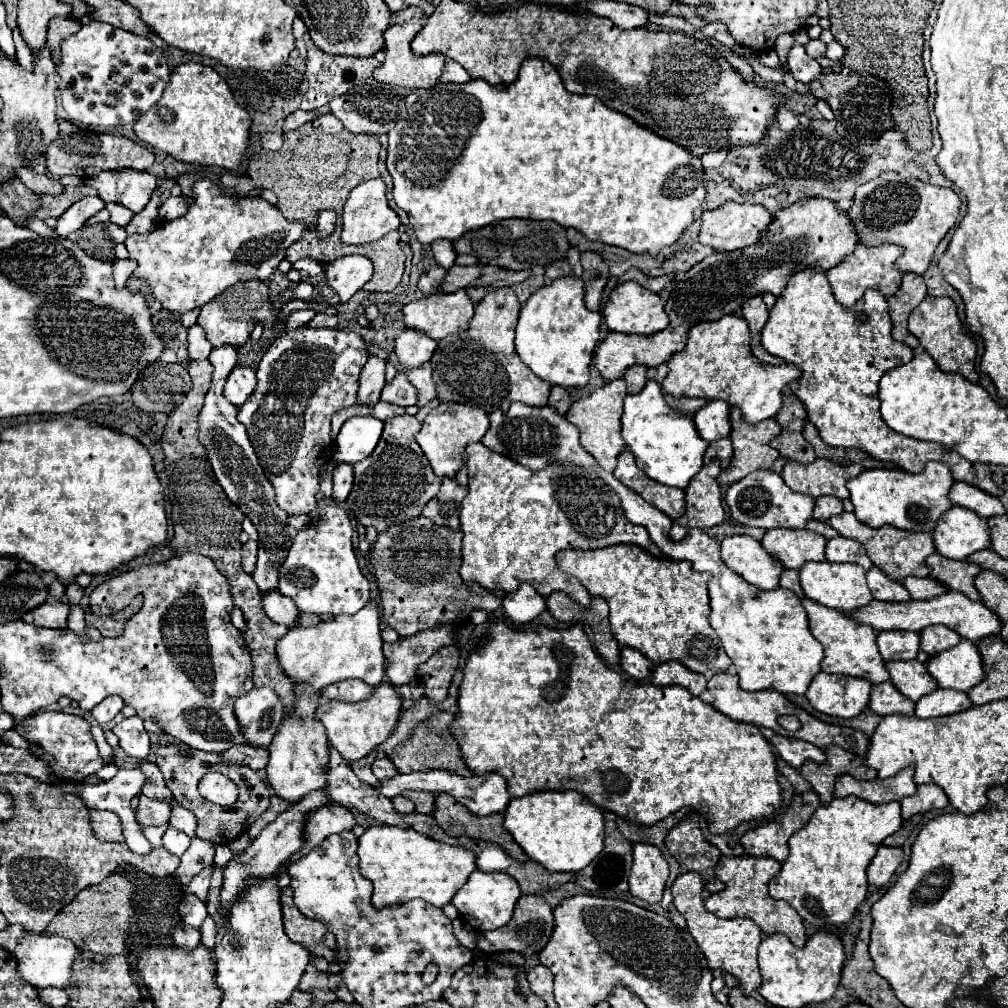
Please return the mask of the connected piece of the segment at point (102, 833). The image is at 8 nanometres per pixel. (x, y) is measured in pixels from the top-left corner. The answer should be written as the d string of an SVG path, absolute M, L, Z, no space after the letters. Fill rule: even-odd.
M92 810L90 812L96 838L100 840L124 840L120 818L110 810Z

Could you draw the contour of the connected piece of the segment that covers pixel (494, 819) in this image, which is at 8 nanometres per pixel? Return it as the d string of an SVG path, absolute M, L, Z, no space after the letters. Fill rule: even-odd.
M436 794L432 818L442 826L448 836L468 836L476 840L486 840L504 848L514 860L528 860L524 850L514 842L514 838L502 828L502 814L476 816L466 806L458 804L452 794Z

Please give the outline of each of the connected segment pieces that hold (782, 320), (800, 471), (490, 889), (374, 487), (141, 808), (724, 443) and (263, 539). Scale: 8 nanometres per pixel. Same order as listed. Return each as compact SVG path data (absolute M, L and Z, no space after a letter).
M802 270L790 278L788 286L780 294L780 298L776 300L774 308L770 310L770 318L762 330L762 346L766 352L780 356L782 360L786 360L786 362L790 362L802 370L796 396L806 406L808 420L818 428L820 438L828 446L858 448L862 452L868 452L876 460L892 462L892 464L896 464L908 472L920 472L926 462L936 460L936 462L950 466L954 480L962 480L962 482L968 482L972 486L978 486L980 490L984 490L992 496L1002 496L1002 488L998 488L992 482L992 478L990 478L992 472L986 464L972 464L966 458L962 458L960 454L956 454L954 450L950 450L938 442L914 440L914 438L902 436L902 434L898 434L886 426L886 422L880 416L878 382L880 382L884 372L888 372L890 368L896 368L900 364L906 364L914 358L912 348L902 344L902 342L892 340L890 330L892 330L892 322L888 316L888 302L878 290L874 290L874 288L866 290L866 294L860 302L856 302L852 308L846 308L834 300L834 294L830 290L830 284L828 284L824 272Z
M822 458L814 460L812 464L788 460L784 464L782 478L794 492L804 492L814 498L832 494L842 500L842 498L848 498L846 480L858 476L862 470L864 468L860 464L842 466L830 460L822 460Z
M474 870L468 876L466 884L452 898L452 904L458 908L460 918L464 922L468 922L476 932L486 932L486 930L498 930L510 922L514 906L520 896L522 896L522 892L512 876L508 876L504 872L486 874L482 870Z
M408 414L384 420L384 432L376 450L366 460L354 464L354 486L346 504L356 524L384 532L394 524L420 516L422 508L438 494L440 480L414 440L418 430L420 422Z
M144 794L138 796L140 804L136 810L136 820L140 824L148 826L164 826L170 818L170 806L166 802L152 802L150 798L144 798Z
M720 438L720 440L714 440L710 442L706 454L704 454L704 464L708 464L712 458L718 458L722 468L726 468L730 464L730 458L732 458L732 442L730 438Z
M224 344L212 350L210 358L208 358L214 366L214 374L212 374L212 386L204 396L204 406L198 414L198 428L200 428L200 444L206 448L206 456L208 462L212 466L212 472L218 480L218 484L222 486L222 490L226 492L226 496L252 520L252 524L256 526L260 538L260 548L258 548L258 562L256 562L256 570L252 574L252 578L258 582L258 588L262 594L268 594L270 590L278 588L278 574L280 574L280 566L288 556L288 550L298 534L296 528L292 528L288 524L288 514L284 514L284 510L280 510L276 506L274 500L274 488L268 482L266 474L262 472L258 458L254 454L254 448L248 440L246 428L236 420L238 408L232 406L224 396L224 384L226 378L230 376L232 368L238 362L238 348L232 344Z

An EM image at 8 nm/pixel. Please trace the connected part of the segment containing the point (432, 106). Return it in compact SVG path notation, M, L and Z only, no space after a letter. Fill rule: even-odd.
M526 58L522 62L518 78L508 86L490 86L484 80L470 80L468 84L444 84L438 82L434 88L424 90L416 104L408 108L408 118L400 120L392 132L388 132L388 172L394 180L394 200L396 204L408 214L408 222L416 234L416 238L428 246L436 240L458 240L462 234L472 232L476 228L484 228L492 222L506 220L506 218L530 218L530 220L556 220L564 228L580 230L588 240L600 240L604 244L620 246L630 252L648 252L656 256L662 248L672 246L692 224L694 212L706 200L706 184L708 176L702 168L702 158L692 156L684 146L670 142L662 136L656 136L650 128L634 122L626 114L608 108L600 98L570 94L556 68L542 58Z

